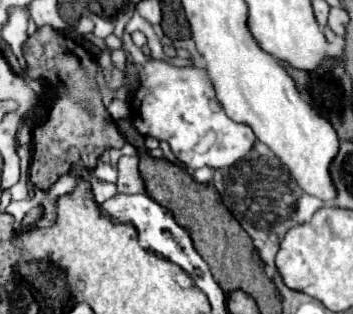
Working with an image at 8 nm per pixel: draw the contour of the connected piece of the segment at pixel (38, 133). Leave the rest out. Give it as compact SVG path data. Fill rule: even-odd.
M43 26L25 40L23 56L29 70L33 70L35 64L43 64L45 68L55 70L65 88L53 104L47 122L33 130L33 160L29 168L29 180L47 192L61 178L61 174L71 172L75 166L83 164L83 168L95 170L99 156L107 148L121 148L125 138L101 102L101 94L95 82L97 62L89 52L53 28Z

